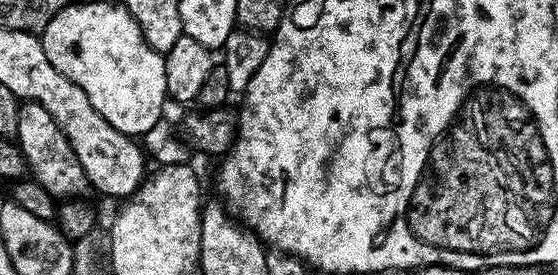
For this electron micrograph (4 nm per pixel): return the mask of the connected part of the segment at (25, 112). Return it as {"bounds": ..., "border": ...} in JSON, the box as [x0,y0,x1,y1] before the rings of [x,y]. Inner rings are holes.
{"bounds":[17,102,88,198],"border":[[[23,102],[19,105],[19,117],[17,118],[17,143],[23,151],[23,157],[27,159],[27,167],[30,175],[37,183],[48,191],[54,198],[79,198],[88,191],[87,175],[61,126],[45,110],[45,106],[34,102]]]}

